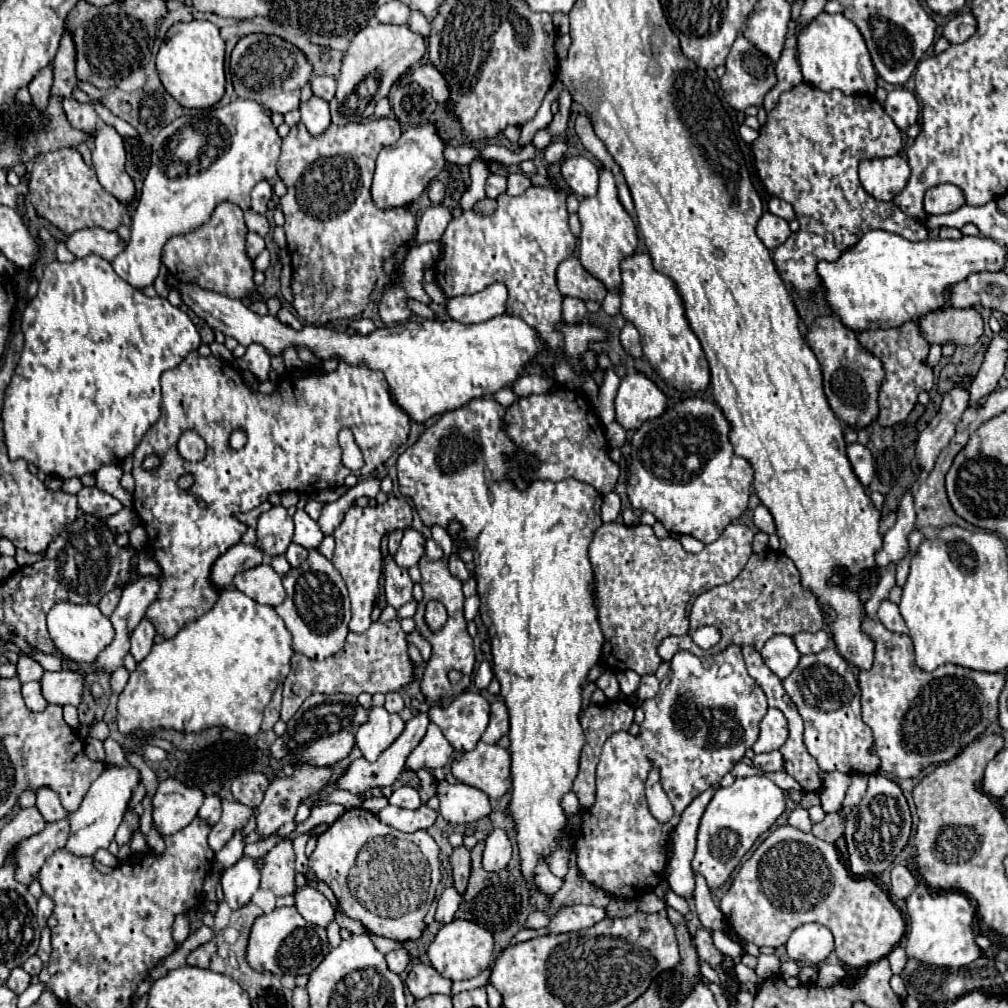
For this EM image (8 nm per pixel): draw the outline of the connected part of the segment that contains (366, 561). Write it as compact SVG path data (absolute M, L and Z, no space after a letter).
M387 498L385 504L379 506L365 506L355 508L351 506L343 518L343 522L335 528L333 538L337 542L333 554L333 566L343 576L349 598L351 598L351 612L353 618L349 622L351 632L365 632L371 626L371 612L375 608L375 600L379 594L379 580L381 580L381 542L387 534L395 530L407 530L413 522L413 506L405 498Z

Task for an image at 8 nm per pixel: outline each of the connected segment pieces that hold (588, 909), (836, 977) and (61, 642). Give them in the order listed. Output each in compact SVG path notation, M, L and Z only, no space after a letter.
M569 906L563 908L549 924L551 934L561 934L561 932L573 932L573 930L583 930L591 928L593 924L601 922L605 918L605 910L597 906Z
M821 964L819 966L819 978L817 978L817 984L819 986L833 986L837 982L841 982L845 978L845 968L843 966L831 966L831 964Z
M67 602L55 604L51 608L51 612L47 614L47 628L49 628L55 648L63 656L67 656L79 664L93 666L97 662L97 656L113 642L111 620L105 614L101 614L101 610L97 606L91 606L91 604L83 604L83 606L75 606L75 604L67 604Z

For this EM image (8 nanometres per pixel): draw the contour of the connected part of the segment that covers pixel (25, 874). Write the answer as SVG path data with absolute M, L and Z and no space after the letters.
M57 820L57 822L49 822L45 826L45 830L41 830L39 834L21 840L19 842L19 852L15 856L17 860L17 880L23 884L29 884L41 870L43 862L57 852L57 848L65 846L69 838L69 820Z

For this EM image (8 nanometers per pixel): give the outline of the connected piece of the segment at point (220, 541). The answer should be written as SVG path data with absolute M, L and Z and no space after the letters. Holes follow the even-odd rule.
M191 352L177 368L167 370L161 376L161 418L149 428L137 450L133 452L133 478L137 482L133 492L133 510L137 512L139 524L147 532L147 550L153 554L153 560L159 564L161 574L157 576L159 592L157 600L149 604L145 616L153 620L153 626L159 636L173 638L177 632L193 622L199 620L213 604L217 602L219 588L211 582L211 568L215 560L225 554L233 544L241 542L243 534L247 532L247 524L239 522L233 514L249 512L255 506L267 502L269 494L273 492L299 492L311 496L319 490L339 488L343 486L345 478L351 474L347 466L343 466L343 450L339 446L339 430L349 428L355 436L355 444L359 446L365 466L355 472L357 478L369 476L381 464L385 464L409 438L411 418L407 412L395 402L391 388L381 376L381 372L371 368L353 368L351 364L339 362L333 372L305 372L305 376L287 374L281 378L279 388L271 394L253 392L243 382L239 370L223 362L215 356L201 356L199 352ZM183 430L203 432L203 440L207 444L207 454L201 462L187 462L177 452L177 440ZM235 430L243 430L247 434L247 446L241 450L229 448L229 436ZM147 456L159 456L159 466L153 470L143 468L143 460ZM191 474L193 486L183 490L177 486L179 478ZM199 500L207 504L207 508L199 506Z

